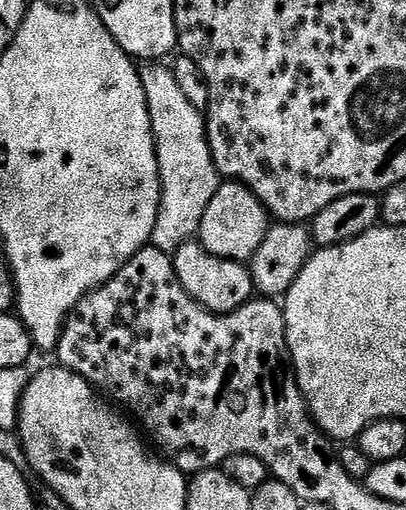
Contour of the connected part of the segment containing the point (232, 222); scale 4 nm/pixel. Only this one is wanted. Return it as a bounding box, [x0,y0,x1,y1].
[196,181,270,264]

